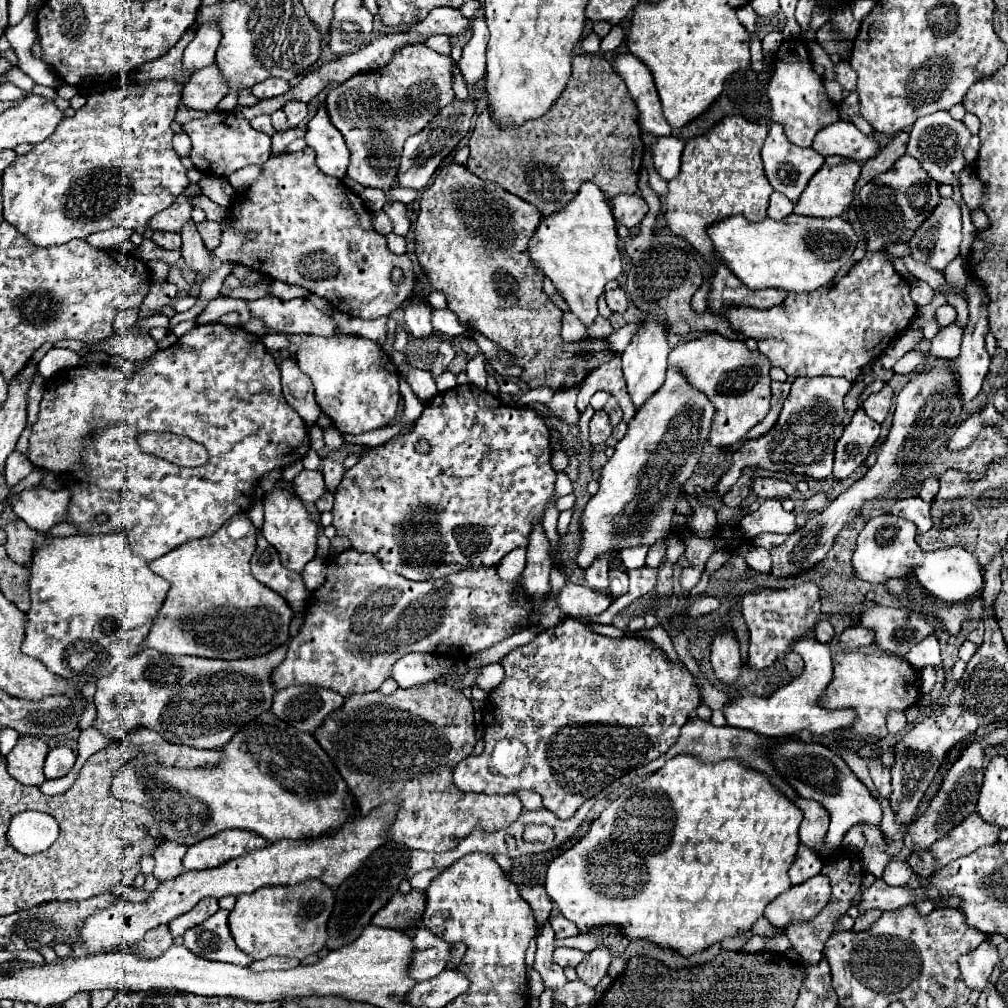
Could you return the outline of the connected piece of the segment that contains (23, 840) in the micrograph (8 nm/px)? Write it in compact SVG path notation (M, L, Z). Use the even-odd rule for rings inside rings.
M21 812L7 830L7 844L23 856L33 856L47 850L59 836L59 826L51 814Z

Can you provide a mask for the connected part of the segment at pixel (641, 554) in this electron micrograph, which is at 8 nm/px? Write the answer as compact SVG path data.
M639 546L639 548L631 548L631 550L627 550L627 552L623 552L623 554L627 554L627 558L623 560L623 564L631 570L631 568L641 568L641 566L645 566L645 556L647 556L647 546L643 548L643 546Z

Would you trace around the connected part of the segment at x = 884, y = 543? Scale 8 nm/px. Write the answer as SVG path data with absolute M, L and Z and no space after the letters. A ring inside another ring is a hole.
M881 514L869 518L857 538L857 548L853 552L855 574L871 584L879 584L889 578L905 578L909 572L913 572L921 582L921 586L941 602L955 604L955 602L981 598L985 580L983 580L979 560L971 552L955 546L955 548L943 548L925 554L917 548L915 536L917 536L917 526L899 516ZM885 526L893 528L893 532L883 532Z

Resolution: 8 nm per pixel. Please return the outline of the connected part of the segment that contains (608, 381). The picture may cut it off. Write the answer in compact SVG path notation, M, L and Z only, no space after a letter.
M615 352L613 358L609 362L605 362L605 366L595 368L587 380L581 384L581 392L577 398L577 408L583 412L585 406L591 400L591 394L595 394L597 390L605 390L609 394L613 394L619 400L619 406L623 410L623 422L629 422L635 416L635 406L631 402L631 396L627 392L627 384L623 378L623 370L621 370L621 354Z

